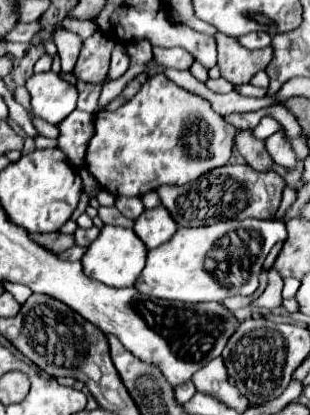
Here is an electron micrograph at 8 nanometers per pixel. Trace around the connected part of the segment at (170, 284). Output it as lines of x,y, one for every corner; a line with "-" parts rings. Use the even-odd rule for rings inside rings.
221,221
221,223
215,223
213,227
197,227
197,229
179,227
177,233
167,243
159,245
147,253
147,265
141,271
139,279
135,281
135,289
143,295
171,299
171,301
183,301
183,303
223,301
225,297
231,297
231,295
251,295
257,289
257,277
259,277
259,269
263,267
263,259
255,261
251,277
239,289
227,289
227,287
219,285
215,281
215,277
211,277
203,269
205,255
215,247
215,241
226,234
224,231
231,231
237,227
245,229
245,225
247,225
245,221
239,221
239,223
237,221

